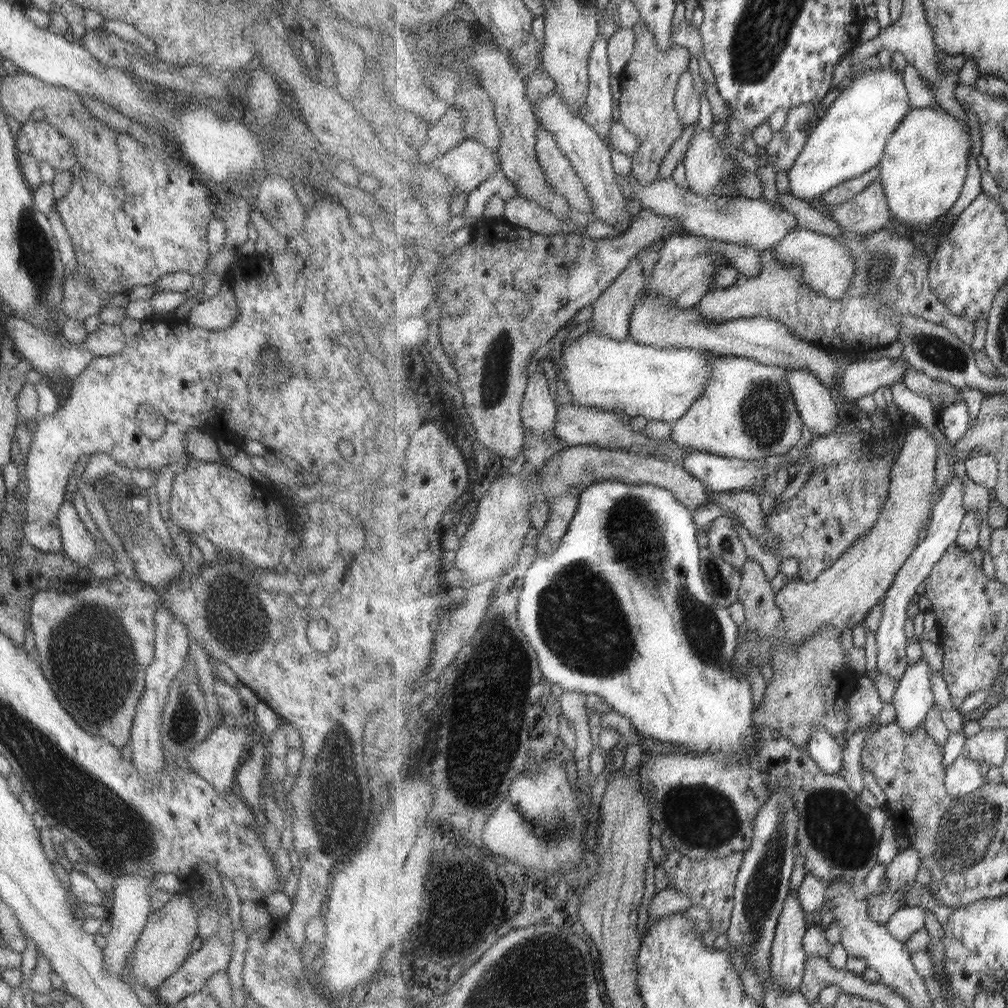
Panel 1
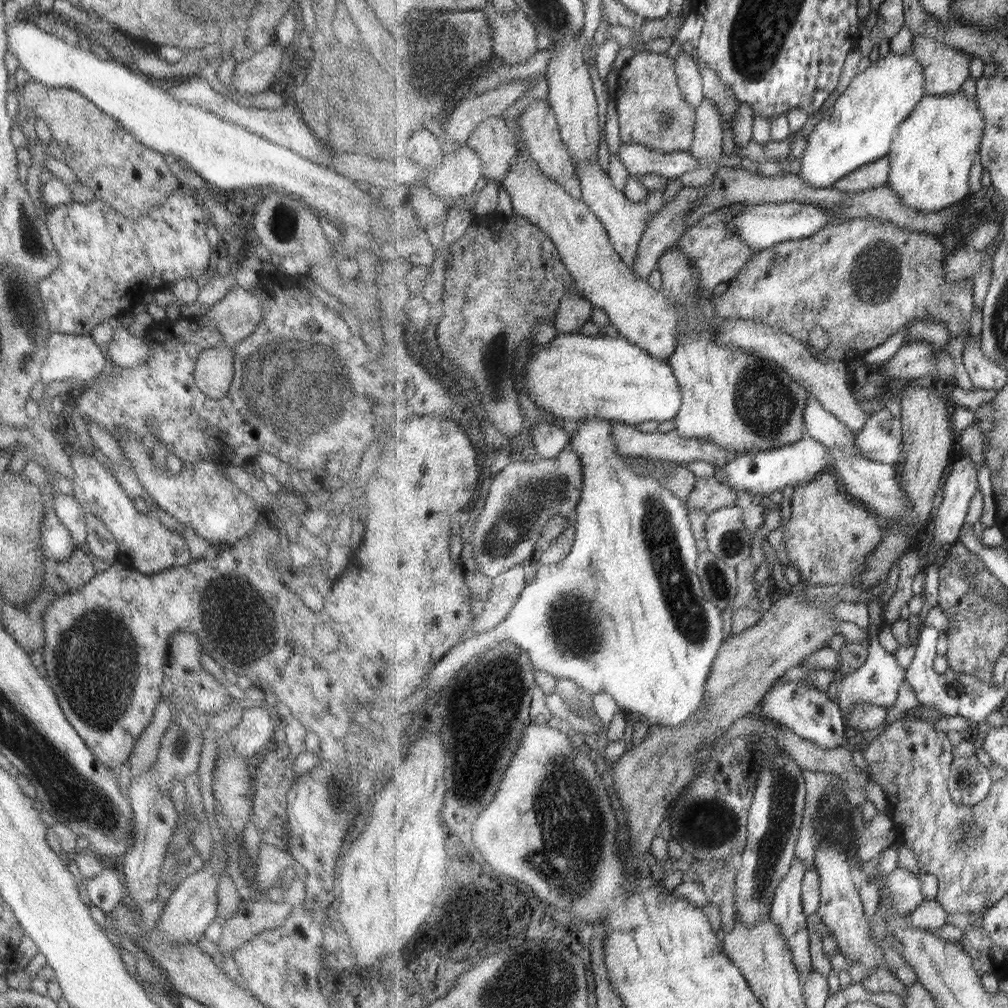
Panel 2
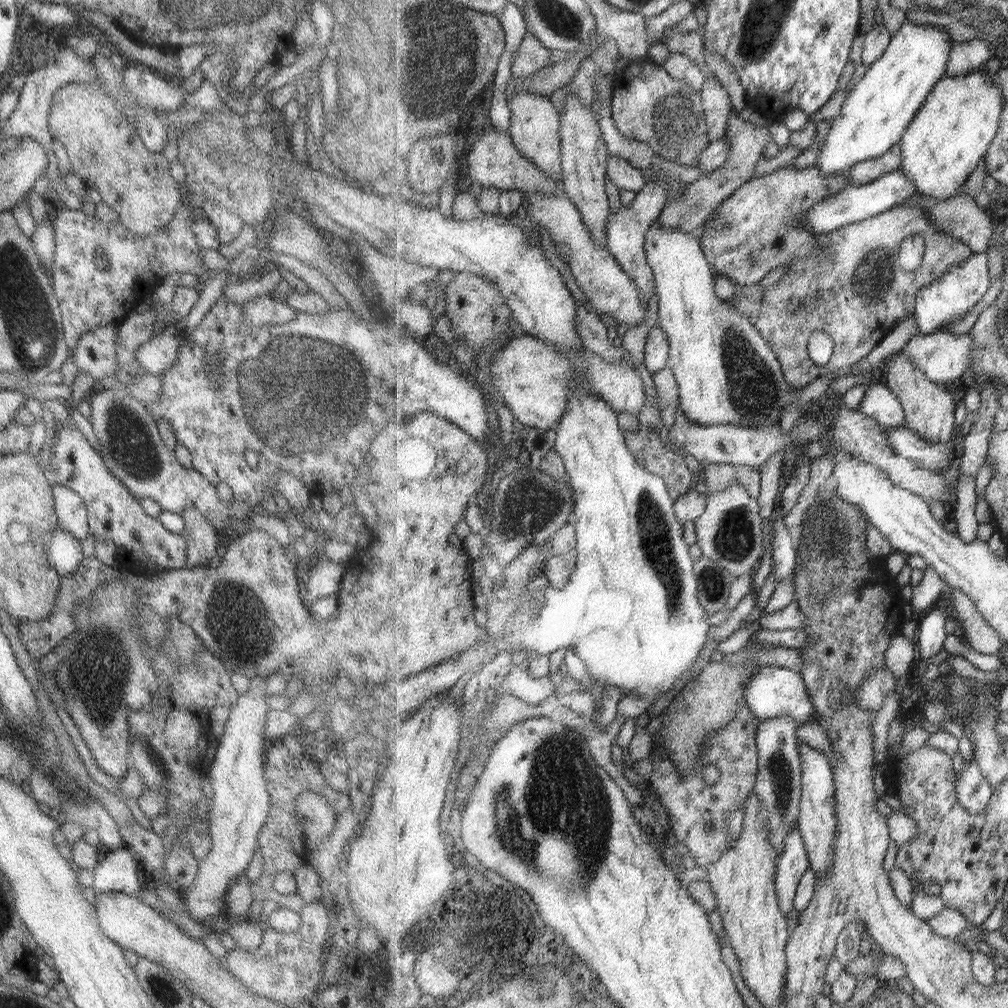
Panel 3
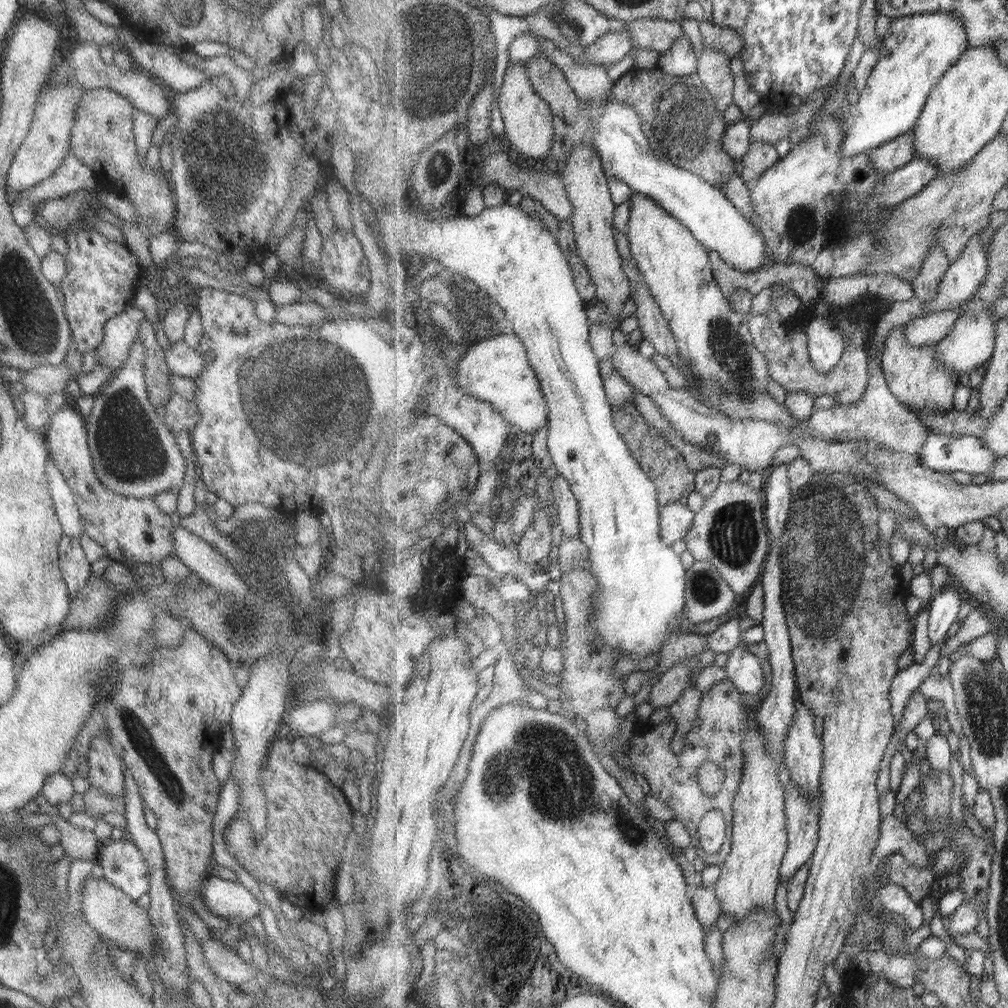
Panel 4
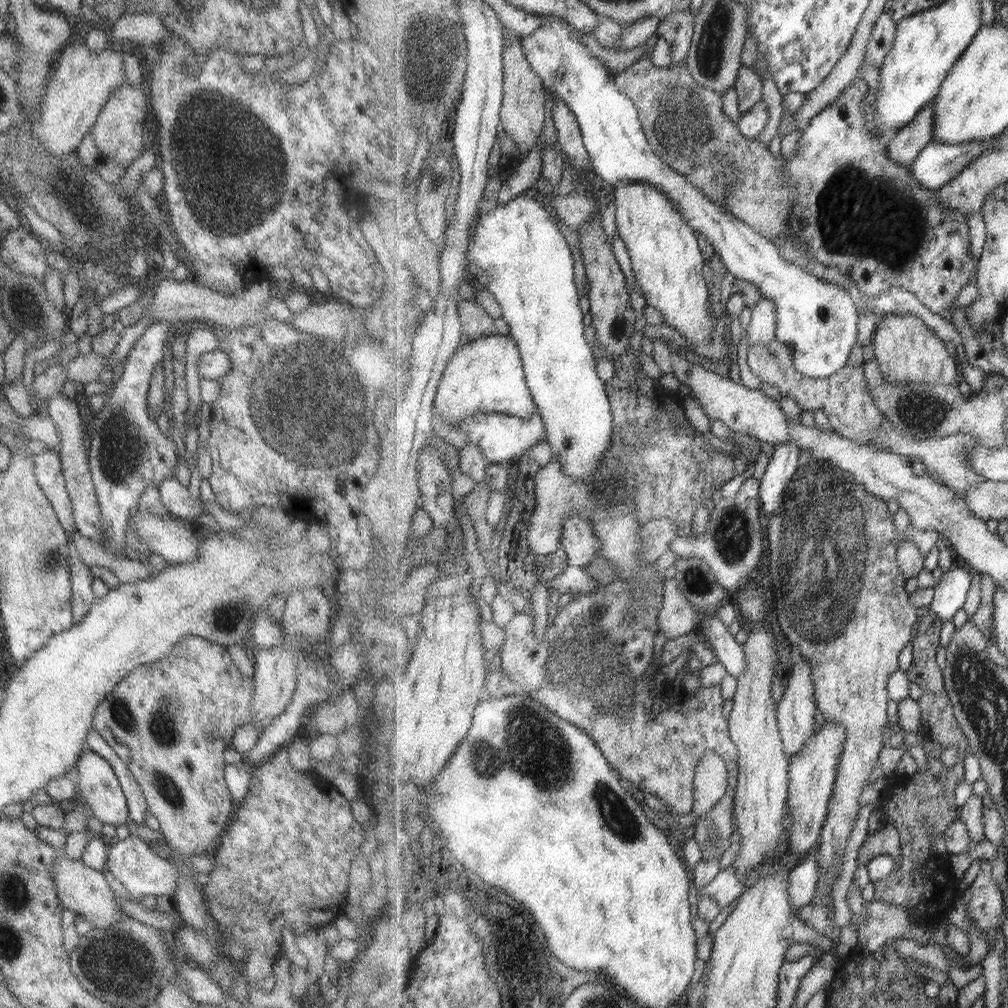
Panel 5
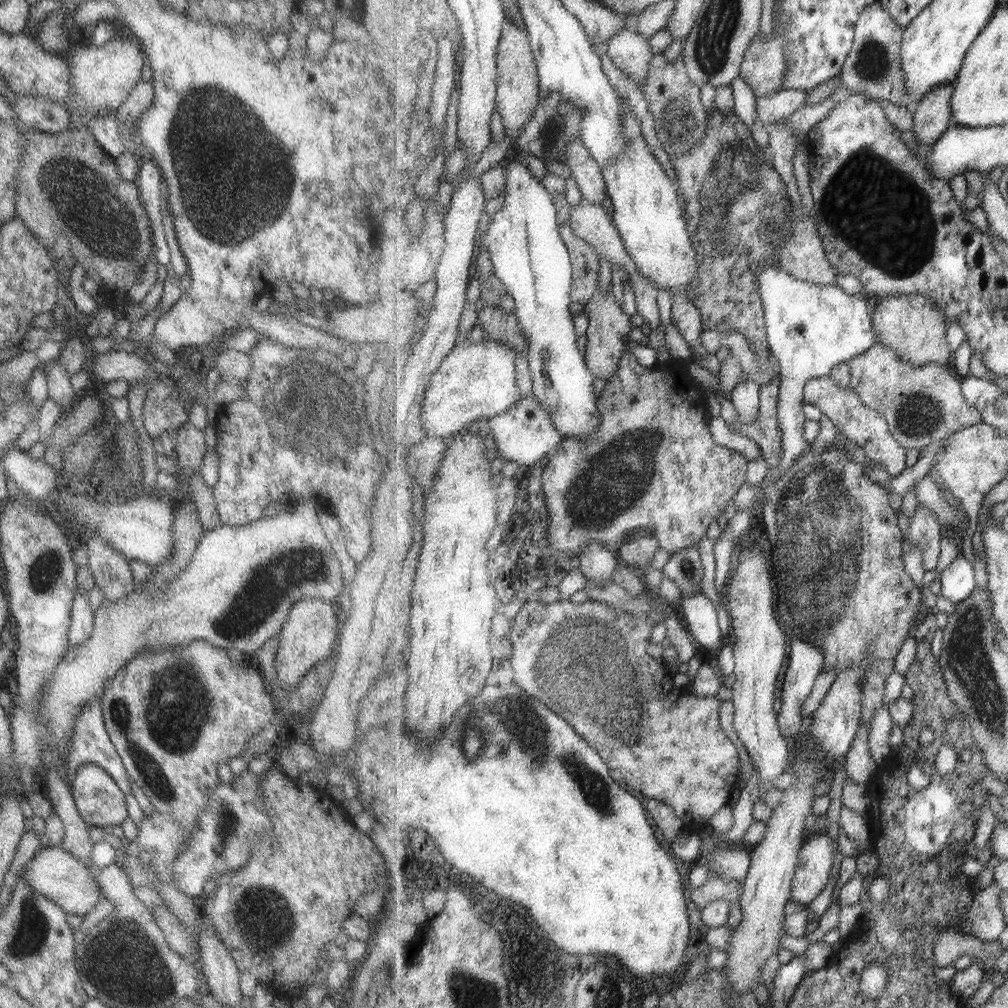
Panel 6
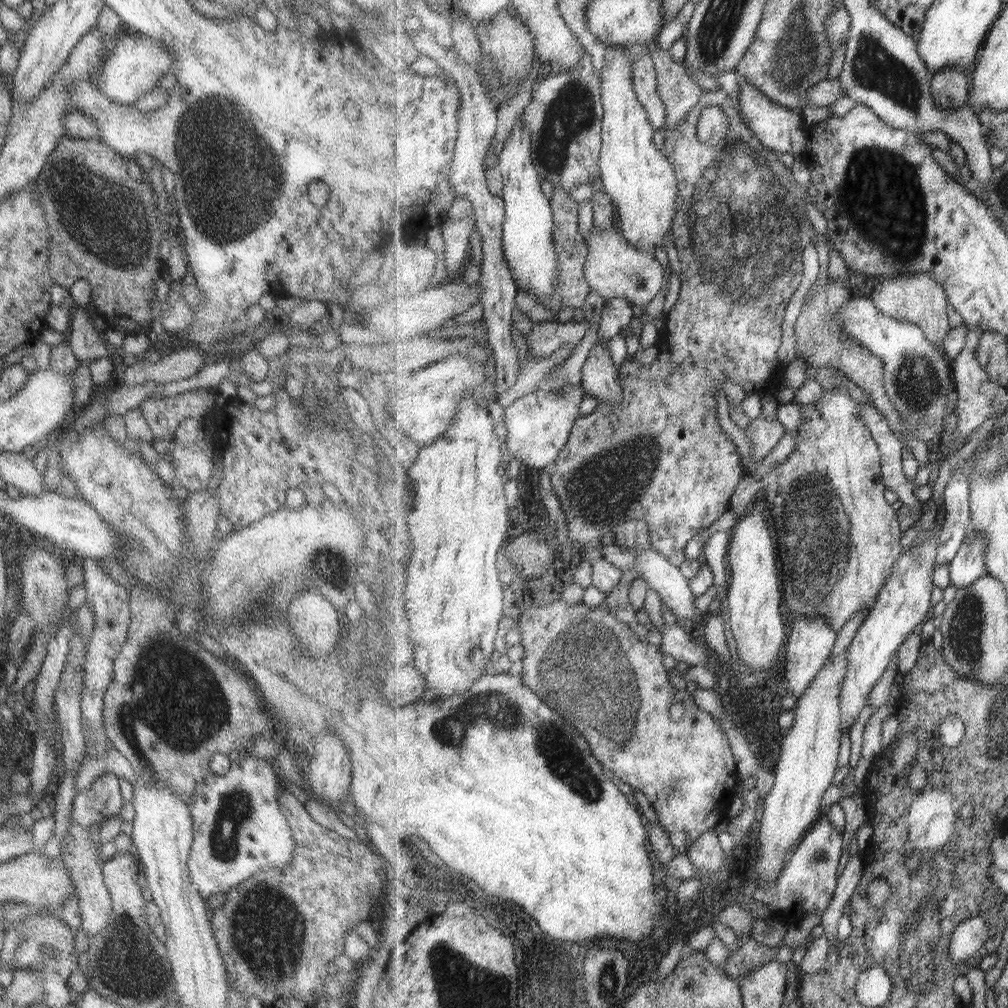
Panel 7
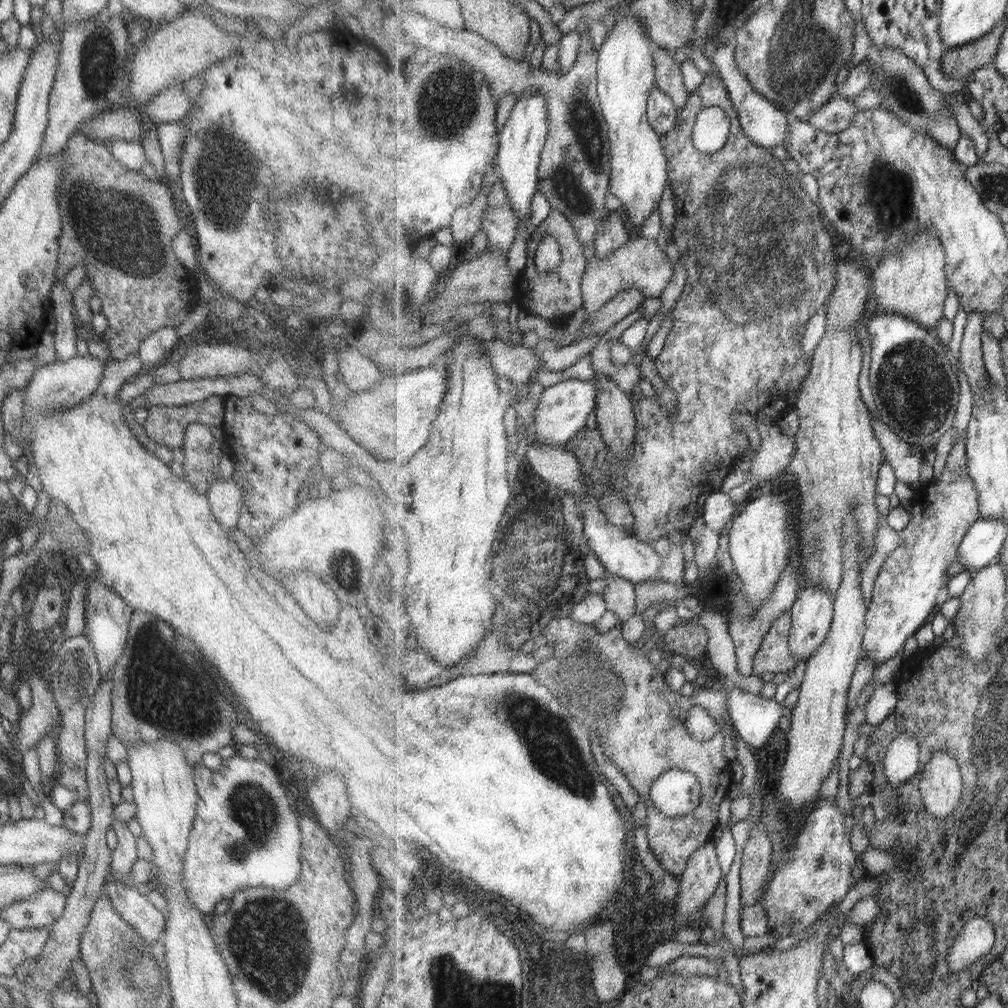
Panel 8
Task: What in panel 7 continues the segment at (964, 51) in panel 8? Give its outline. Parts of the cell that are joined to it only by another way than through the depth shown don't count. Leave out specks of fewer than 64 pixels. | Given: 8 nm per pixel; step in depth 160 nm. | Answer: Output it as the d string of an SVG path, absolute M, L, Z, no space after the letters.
M945 67L938 70L932 80L933 98L944 109L965 105L970 98L971 75L967 69Z

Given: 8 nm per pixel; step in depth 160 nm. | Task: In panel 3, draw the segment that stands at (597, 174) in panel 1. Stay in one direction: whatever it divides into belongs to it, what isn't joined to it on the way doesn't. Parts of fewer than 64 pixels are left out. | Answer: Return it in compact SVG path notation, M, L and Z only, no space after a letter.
M652 180L646 187L637 193L631 206L622 206L617 212L610 214L608 219L608 250L623 267L623 270L638 284L640 294L644 304L649 304L649 300L656 293L656 282L654 270L647 262L645 252L646 234L649 227L661 216L667 205L668 190L662 180Z

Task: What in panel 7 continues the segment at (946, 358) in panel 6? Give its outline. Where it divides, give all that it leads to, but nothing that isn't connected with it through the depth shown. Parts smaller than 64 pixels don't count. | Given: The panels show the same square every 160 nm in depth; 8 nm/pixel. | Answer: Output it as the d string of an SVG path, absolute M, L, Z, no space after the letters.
M931 271L902 274L879 281L874 288L874 294L871 295L871 298L877 305L877 308L880 308L889 316L921 326L929 340L932 340L934 345L944 352L942 347L943 338L947 336L951 328L949 314L947 314L950 300L945 287L934 278L934 274Z

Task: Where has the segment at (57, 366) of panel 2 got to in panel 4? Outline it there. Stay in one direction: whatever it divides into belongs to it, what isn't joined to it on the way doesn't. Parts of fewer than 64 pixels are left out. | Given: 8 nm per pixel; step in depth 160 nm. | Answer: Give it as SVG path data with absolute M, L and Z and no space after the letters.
M125 306L123 312L113 315L103 325L101 342L96 346L97 366L105 366L115 372L126 360L136 332L144 321L145 313L136 307Z

